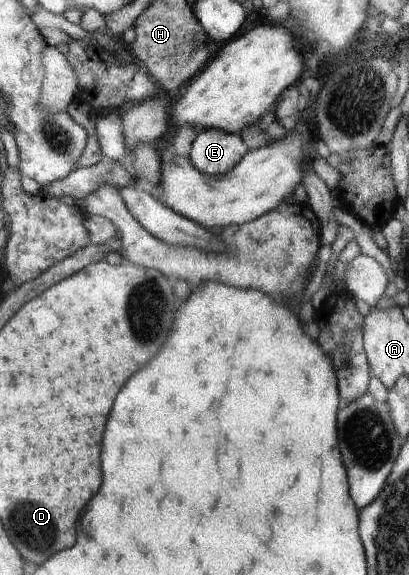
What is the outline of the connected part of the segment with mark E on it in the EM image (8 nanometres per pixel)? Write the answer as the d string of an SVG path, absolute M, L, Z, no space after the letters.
M206 129L192 141L188 158L201 173L216 176L232 170L248 151L238 134Z

